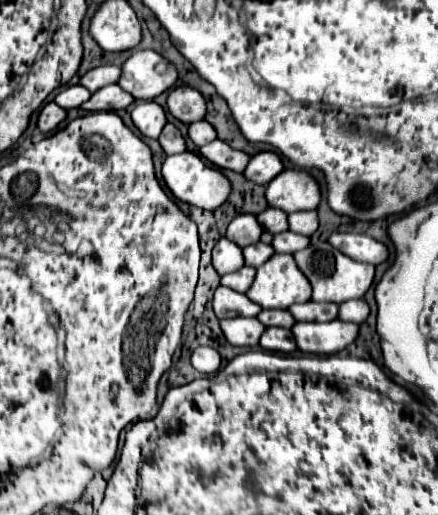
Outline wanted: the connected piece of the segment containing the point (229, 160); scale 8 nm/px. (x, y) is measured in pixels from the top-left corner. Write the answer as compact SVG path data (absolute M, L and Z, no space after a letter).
M215 139L215 141L211 141L211 143L203 145L203 147L199 147L199 151L213 165L217 165L221 169L233 169L237 173L243 173L245 165L251 159L247 153L237 151L237 149L231 149L225 141L219 141L219 139Z

